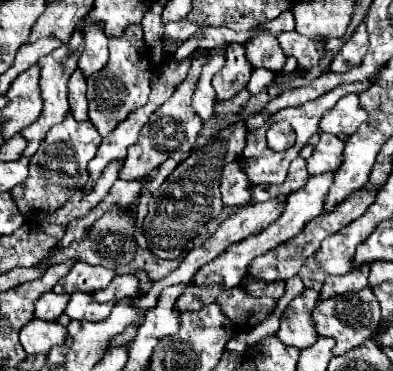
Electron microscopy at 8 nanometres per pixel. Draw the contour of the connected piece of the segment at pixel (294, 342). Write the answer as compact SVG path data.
M305 289L299 297L295 297L289 307L281 315L281 327L275 333L285 345L295 349L307 349L317 341L315 325L311 325L311 309L315 307L319 293Z

